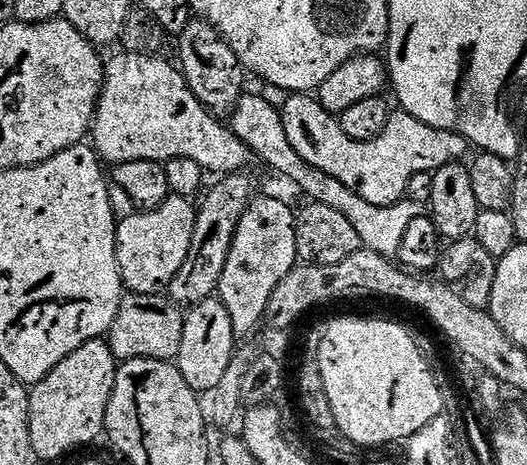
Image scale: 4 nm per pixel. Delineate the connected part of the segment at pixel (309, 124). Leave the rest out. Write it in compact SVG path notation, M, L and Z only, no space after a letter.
M291 93L281 103L285 137L297 154L313 169L341 181L353 193L357 193L369 205L394 208L395 202L407 194L409 181L417 173L434 172L447 163L462 160L469 151L465 137L445 129L433 129L425 121L417 121L402 109L388 114L383 131L372 139L357 141L341 129L338 118L318 105L303 111L304 96Z

